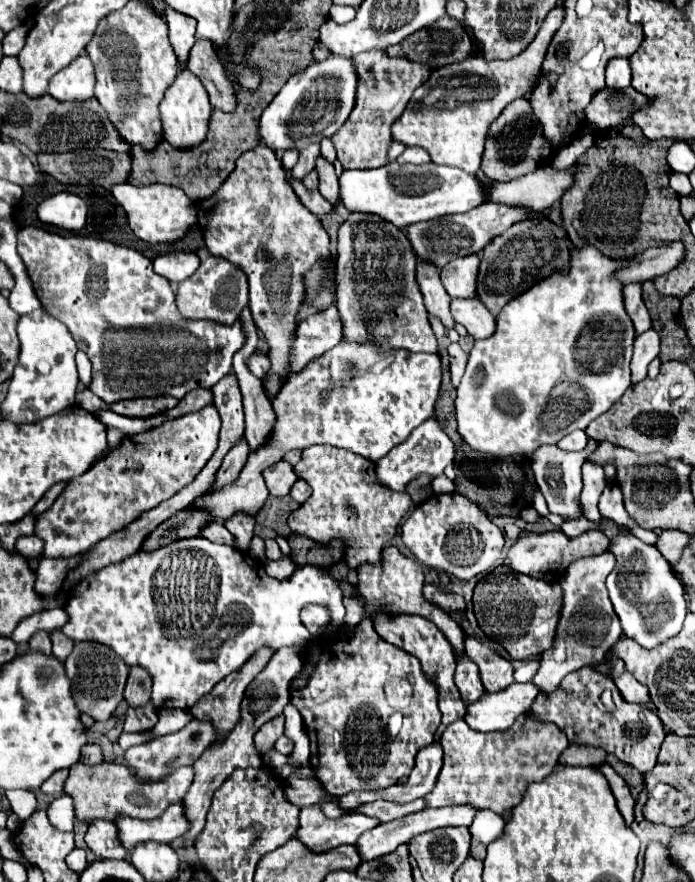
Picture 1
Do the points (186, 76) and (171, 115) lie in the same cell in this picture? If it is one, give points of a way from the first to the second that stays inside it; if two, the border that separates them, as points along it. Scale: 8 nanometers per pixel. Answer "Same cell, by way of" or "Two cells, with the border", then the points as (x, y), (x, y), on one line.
Same cell, by way of (184, 99)

